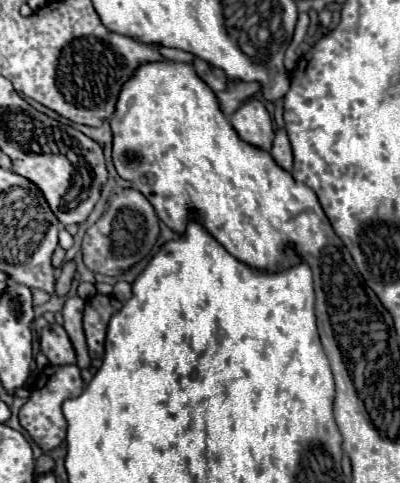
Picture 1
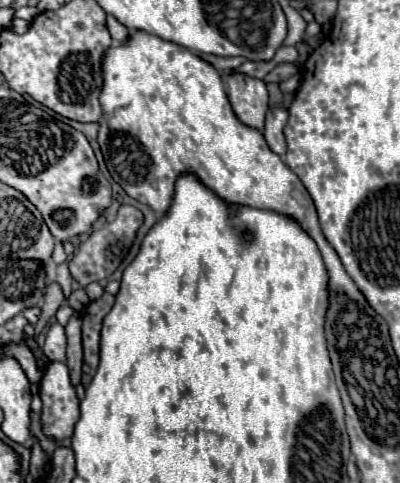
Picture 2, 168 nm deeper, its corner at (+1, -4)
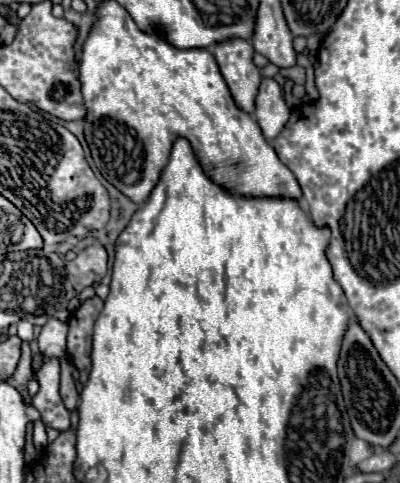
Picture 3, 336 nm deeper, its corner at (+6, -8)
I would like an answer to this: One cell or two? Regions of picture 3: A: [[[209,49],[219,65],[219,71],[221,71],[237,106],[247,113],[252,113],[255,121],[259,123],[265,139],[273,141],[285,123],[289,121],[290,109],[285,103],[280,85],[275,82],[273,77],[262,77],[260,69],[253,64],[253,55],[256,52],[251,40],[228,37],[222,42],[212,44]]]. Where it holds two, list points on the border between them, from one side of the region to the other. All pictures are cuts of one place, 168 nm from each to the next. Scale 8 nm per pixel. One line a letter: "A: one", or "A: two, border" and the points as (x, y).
A: two, border (261, 76), (254, 99), (253, 113)

